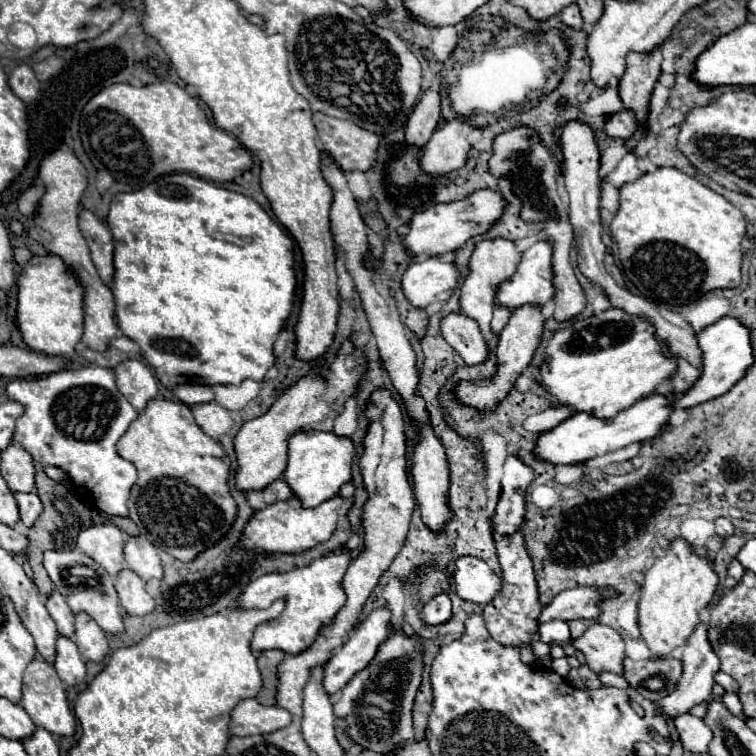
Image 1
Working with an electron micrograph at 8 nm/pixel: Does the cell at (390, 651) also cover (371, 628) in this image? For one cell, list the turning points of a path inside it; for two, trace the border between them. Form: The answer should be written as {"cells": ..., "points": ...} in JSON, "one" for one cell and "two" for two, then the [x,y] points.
{"cells":"two","points":[[335,697],[353,679],[355,674],[369,667],[369,664],[376,658],[380,647],[385,642],[388,642],[396,634],[396,629],[400,627]]}

